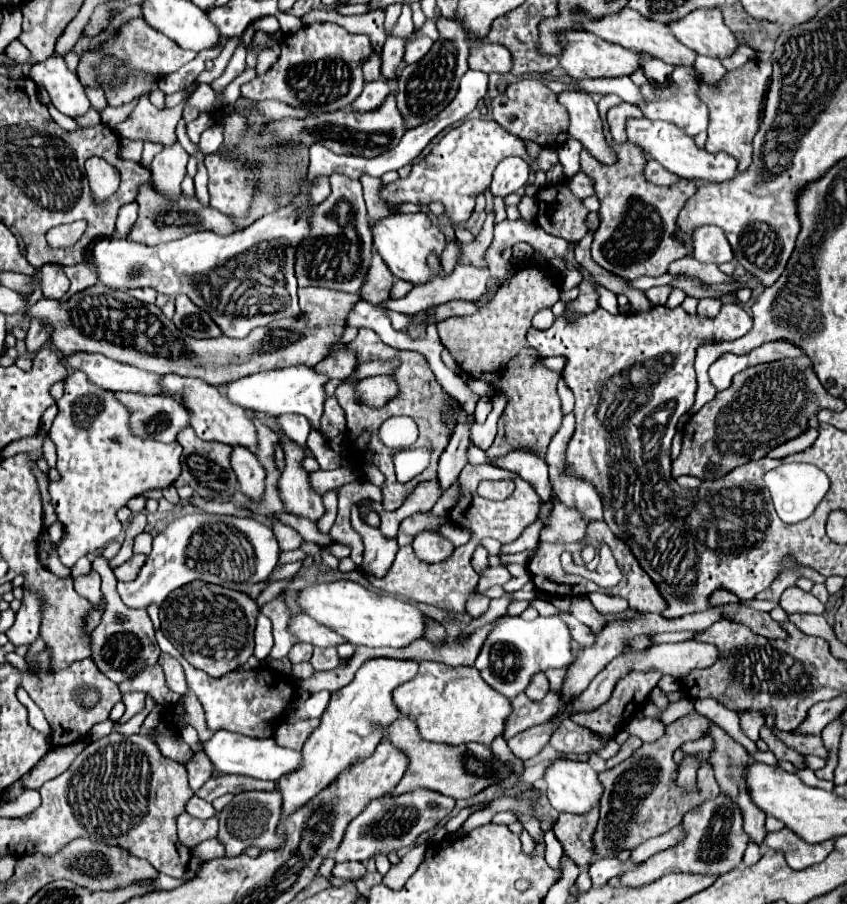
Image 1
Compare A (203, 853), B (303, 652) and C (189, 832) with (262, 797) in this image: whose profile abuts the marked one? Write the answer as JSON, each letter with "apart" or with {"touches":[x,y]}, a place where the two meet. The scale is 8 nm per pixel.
{"A":{"touches":[218,842]},"B":"apart","C":{"touches":[218,826]}}

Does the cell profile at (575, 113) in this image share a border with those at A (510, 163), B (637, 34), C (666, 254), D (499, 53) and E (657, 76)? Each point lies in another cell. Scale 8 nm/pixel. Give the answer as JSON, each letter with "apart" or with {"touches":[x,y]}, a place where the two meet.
{"A":"apart","B":"apart","C":{"touches":[605,142]},"D":"apart","E":"apart"}

